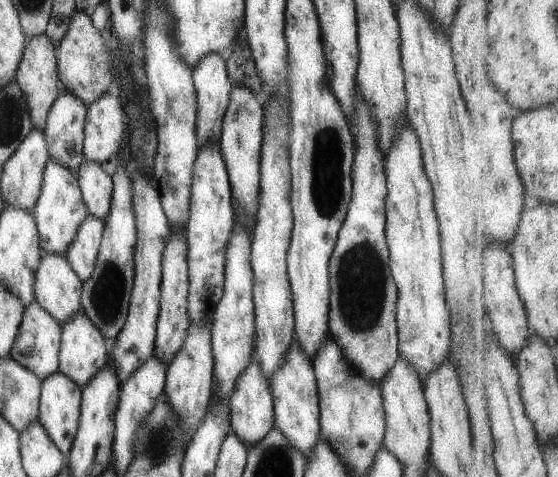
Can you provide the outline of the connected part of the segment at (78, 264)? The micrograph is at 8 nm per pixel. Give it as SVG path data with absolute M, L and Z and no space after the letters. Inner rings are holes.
M88 214L85 220L79 224L79 228L64 254L71 270L82 281L87 280L93 272L102 232L103 221Z

